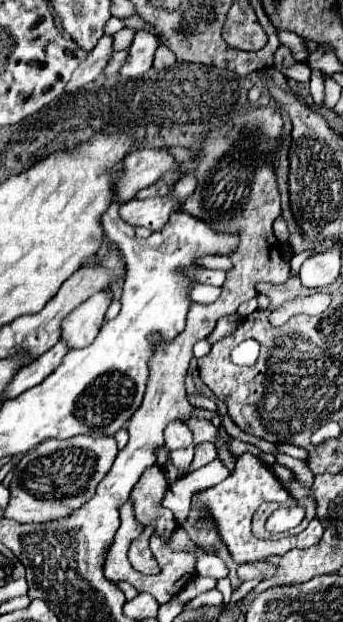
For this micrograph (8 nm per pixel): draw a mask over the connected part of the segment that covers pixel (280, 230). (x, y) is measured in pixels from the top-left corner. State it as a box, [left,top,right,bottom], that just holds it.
[273,216,289,242]

